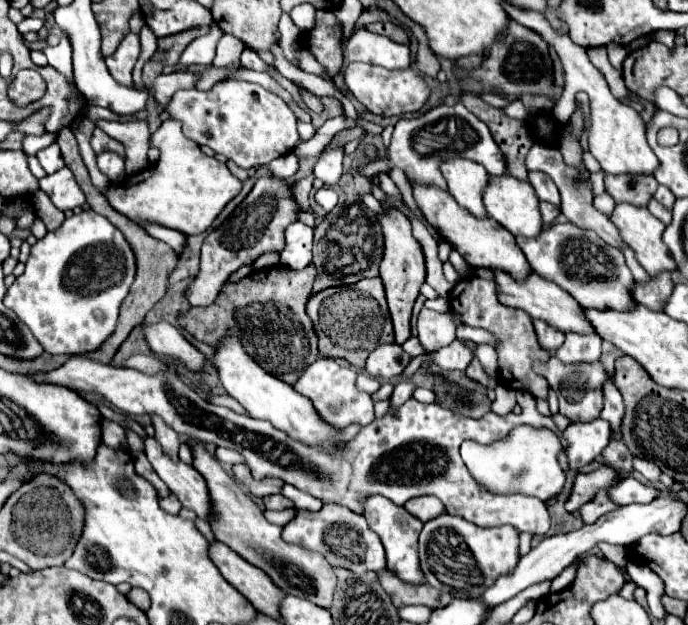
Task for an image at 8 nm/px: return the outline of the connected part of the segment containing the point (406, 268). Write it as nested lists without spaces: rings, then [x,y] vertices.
[[[387,209],[385,215],[379,215],[379,223],[385,235],[385,255],[381,261],[381,279],[385,285],[387,293],[387,303],[389,303],[389,313],[395,329],[395,343],[405,343],[411,337],[411,309],[415,299],[419,297],[419,287],[425,283],[425,259],[421,245],[415,241],[411,233],[411,223],[409,219],[397,211],[397,209]]]

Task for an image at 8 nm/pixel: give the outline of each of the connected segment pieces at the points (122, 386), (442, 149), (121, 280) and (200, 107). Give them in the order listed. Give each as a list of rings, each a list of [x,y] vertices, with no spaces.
[[[79,355],[67,359],[59,369],[51,373],[33,375],[33,379],[79,391],[99,393],[127,415],[155,413],[163,417],[165,423],[173,427],[179,435],[243,453],[253,477],[279,477],[281,481],[297,487],[299,491],[311,493],[323,503],[345,505],[355,513],[363,513],[363,501],[371,495],[383,495],[395,505],[405,505],[409,499],[419,495],[433,495],[441,500],[448,513],[461,515],[475,525],[499,527],[509,523],[519,531],[547,535],[549,513],[545,503],[537,497],[525,495],[491,495],[471,477],[471,473],[463,465],[459,447],[467,439],[479,443],[499,441],[499,437],[511,433],[515,425],[547,427],[559,437],[561,445],[567,447],[567,441],[563,441],[563,433],[557,429],[553,419],[543,417],[535,407],[533,396],[525,391],[516,391],[521,415],[509,413],[505,417],[499,417],[495,413],[487,413],[481,419],[463,417],[459,413],[453,413],[451,409],[443,409],[437,403],[427,405],[411,397],[399,409],[395,409],[395,413],[387,411],[381,419],[375,419],[373,423],[363,427],[355,435],[355,439],[331,453],[323,447],[311,447],[287,437],[287,433],[275,429],[269,421],[257,421],[245,415],[237,415],[227,407],[217,407],[201,399],[179,379],[171,363],[167,363],[167,371],[147,375],[137,369],[103,365],[99,361]]]
[[[455,103],[453,107],[441,105],[415,119],[401,119],[395,125],[395,133],[393,133],[391,147],[389,147],[389,157],[369,163],[360,171],[360,174],[372,178],[378,172],[388,172],[393,167],[399,167],[405,171],[409,181],[419,181],[425,185],[437,185],[441,189],[447,189],[447,183],[439,171],[439,165],[447,157],[467,157],[471,161],[477,161],[491,175],[503,175],[507,167],[499,145],[491,137],[489,127],[479,117],[475,117],[471,111],[467,111],[461,103]]]
[[[91,209],[71,215],[55,231],[49,231],[31,247],[31,255],[25,263],[25,273],[9,287],[5,305],[17,313],[17,317],[31,329],[43,349],[53,355],[79,355],[91,353],[111,337],[115,331],[119,307],[129,293],[135,279],[135,253],[123,233],[113,227],[105,217],[95,215]]]
[[[225,79],[209,91],[181,89],[163,105],[163,111],[183,125],[183,133],[189,139],[233,159],[243,169],[267,165],[293,151],[299,141],[297,119],[289,105],[261,85],[239,79]]]

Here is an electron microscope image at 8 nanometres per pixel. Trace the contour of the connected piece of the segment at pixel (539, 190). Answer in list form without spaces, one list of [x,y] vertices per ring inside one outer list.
[[[529,173],[529,183],[533,185],[539,201],[549,201],[555,207],[561,207],[561,197],[555,183],[545,173]]]

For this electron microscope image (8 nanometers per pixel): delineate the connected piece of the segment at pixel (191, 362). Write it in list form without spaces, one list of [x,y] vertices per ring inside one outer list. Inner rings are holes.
[[[165,321],[155,325],[143,325],[143,333],[149,347],[157,355],[181,361],[191,371],[199,371],[201,363],[205,363],[205,357],[181,335],[181,331]]]

